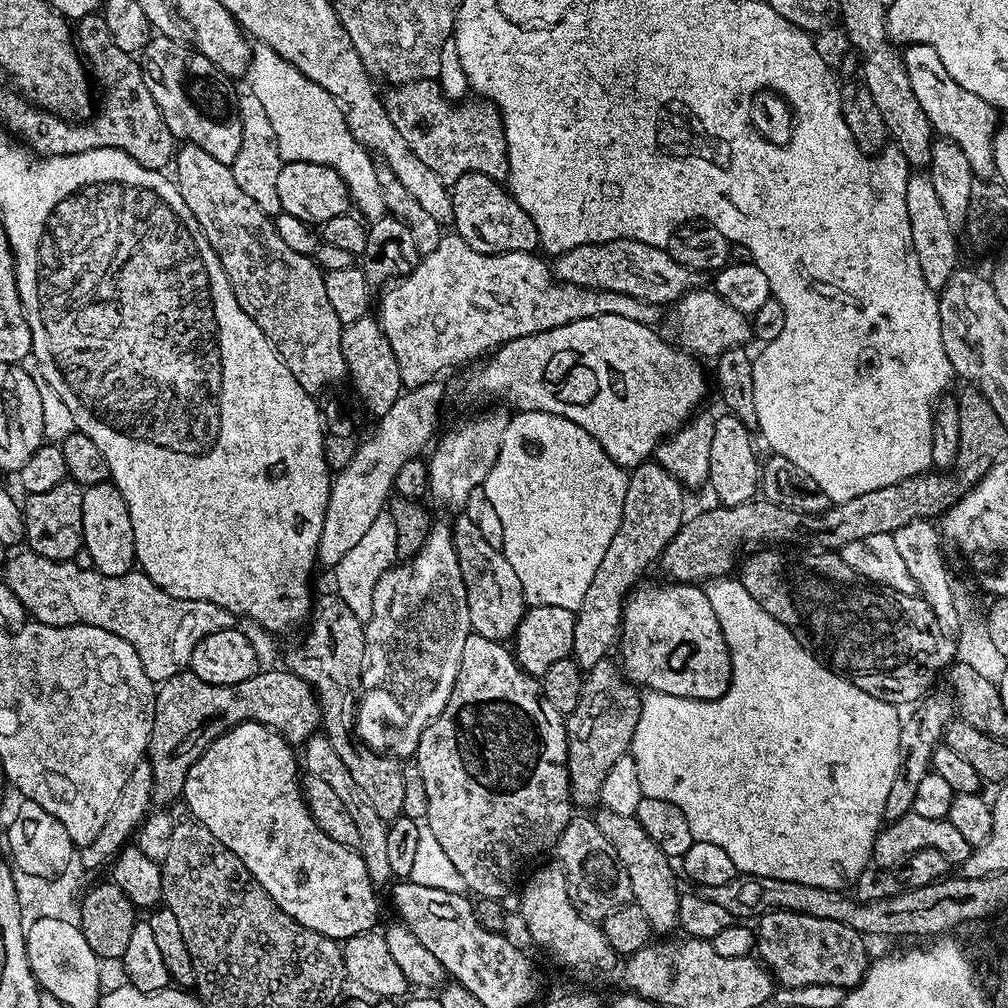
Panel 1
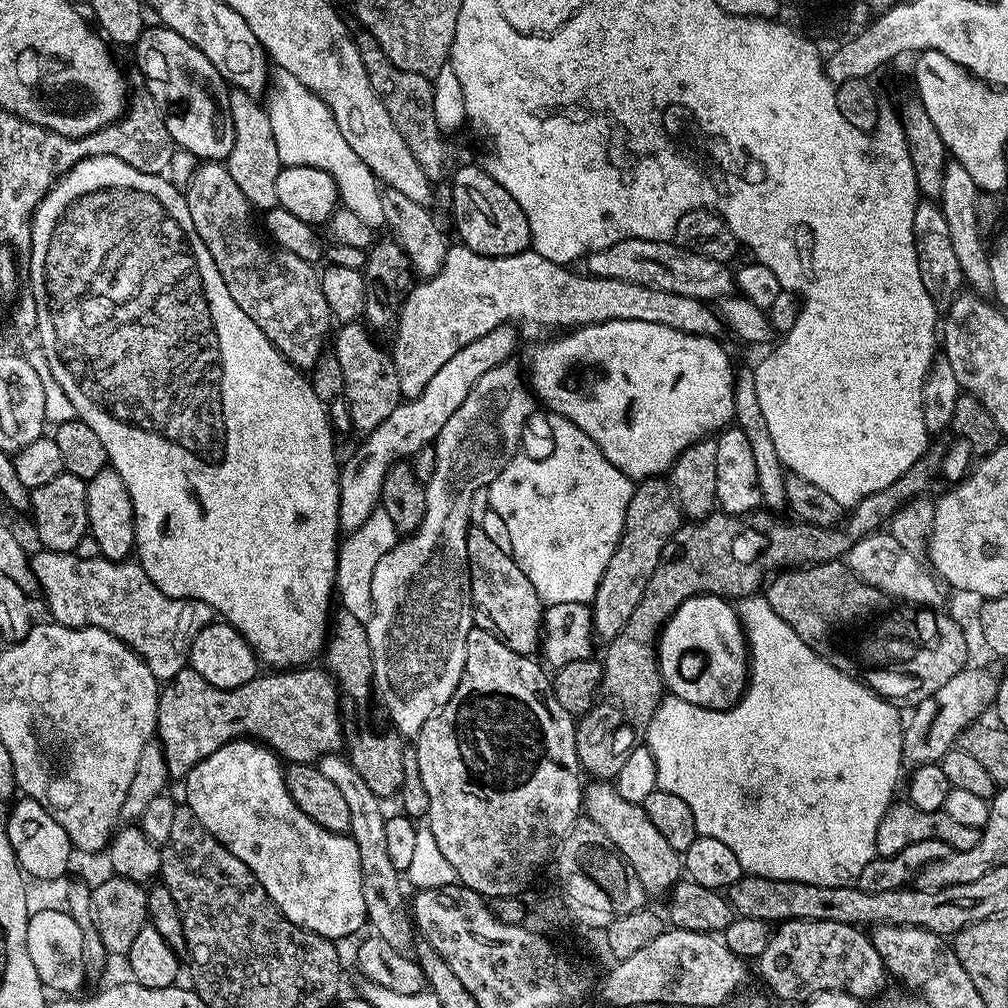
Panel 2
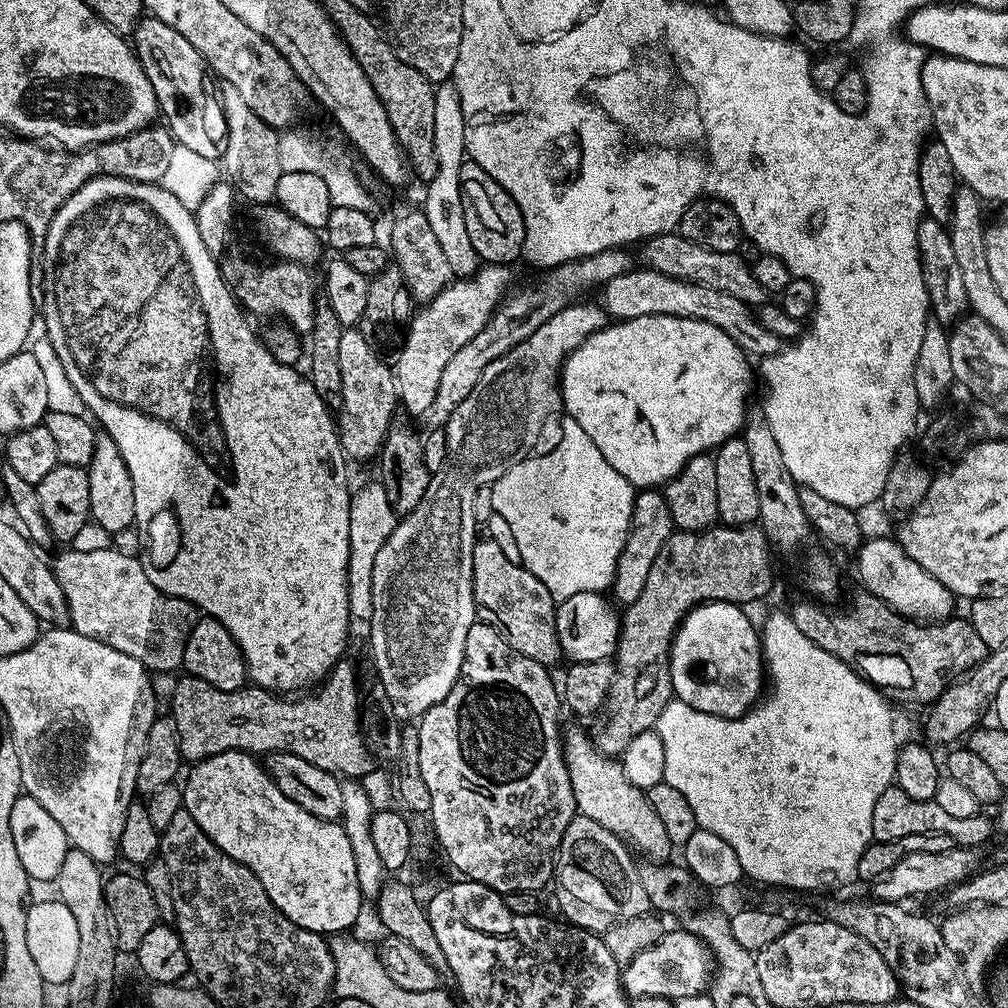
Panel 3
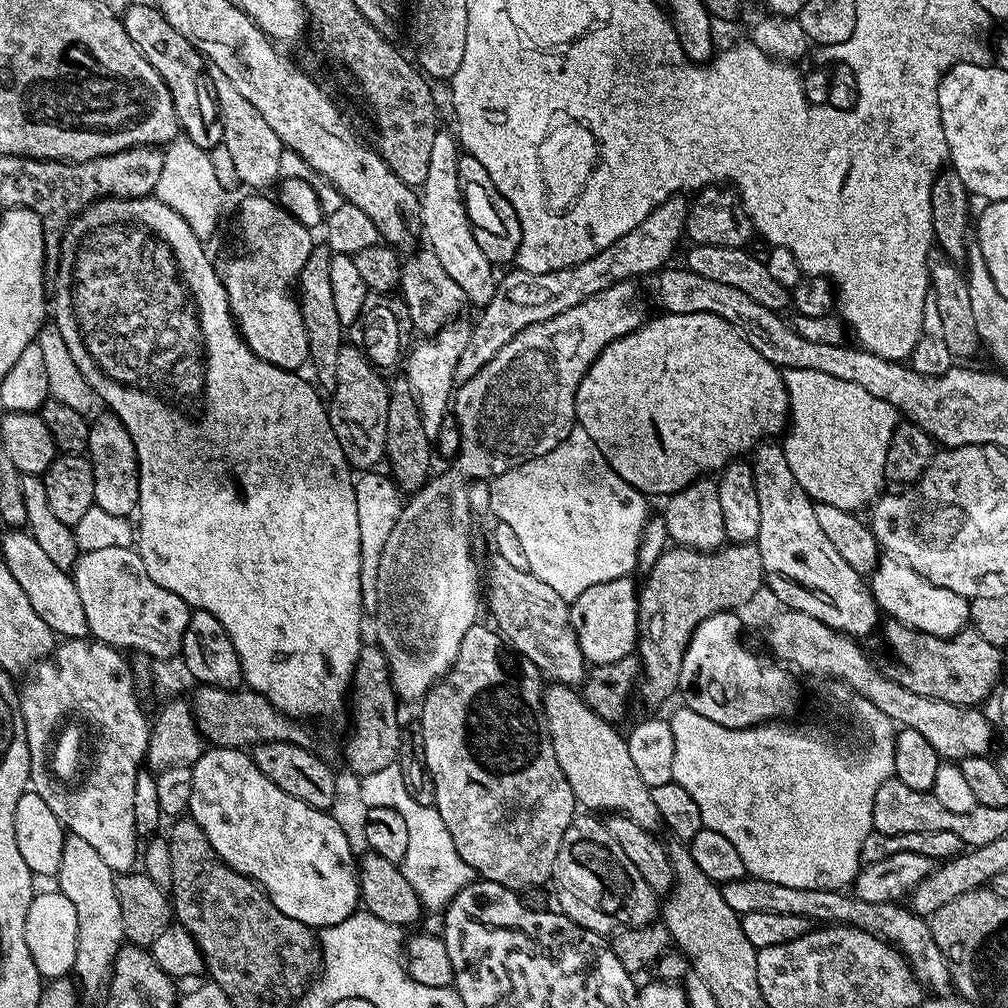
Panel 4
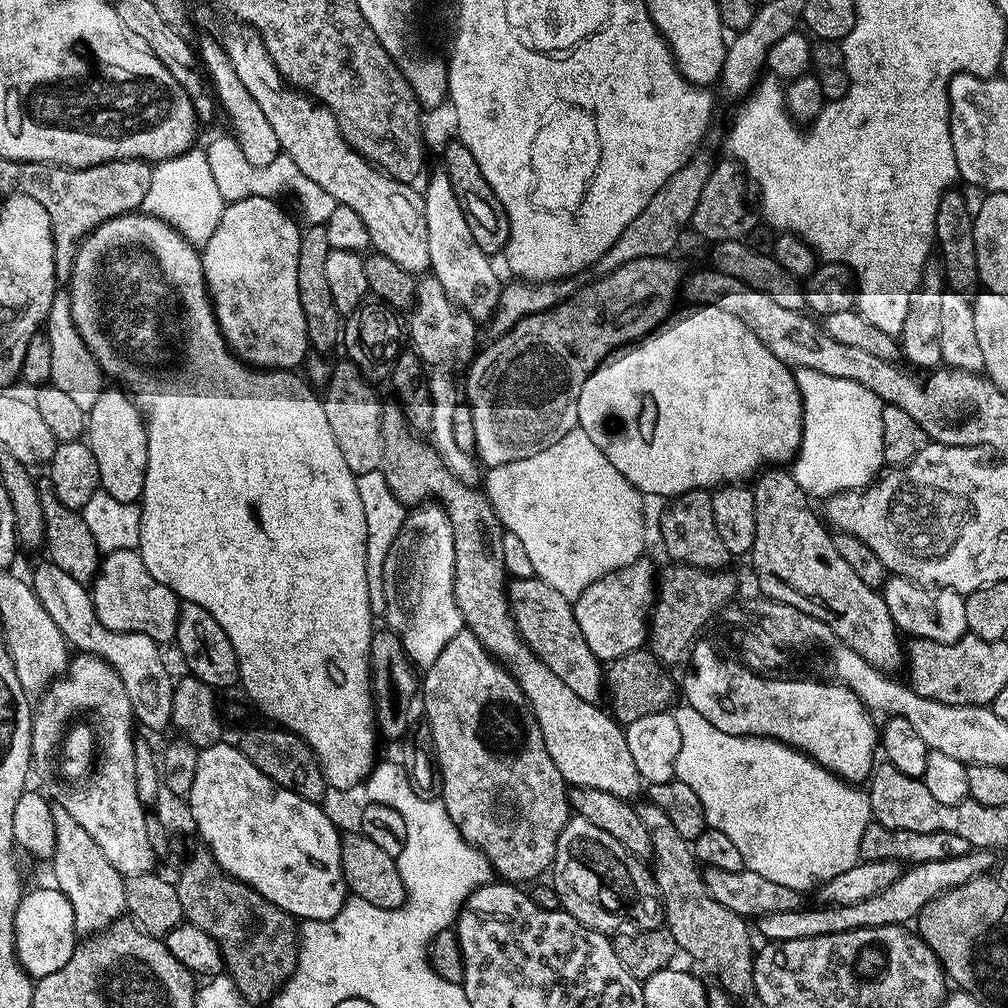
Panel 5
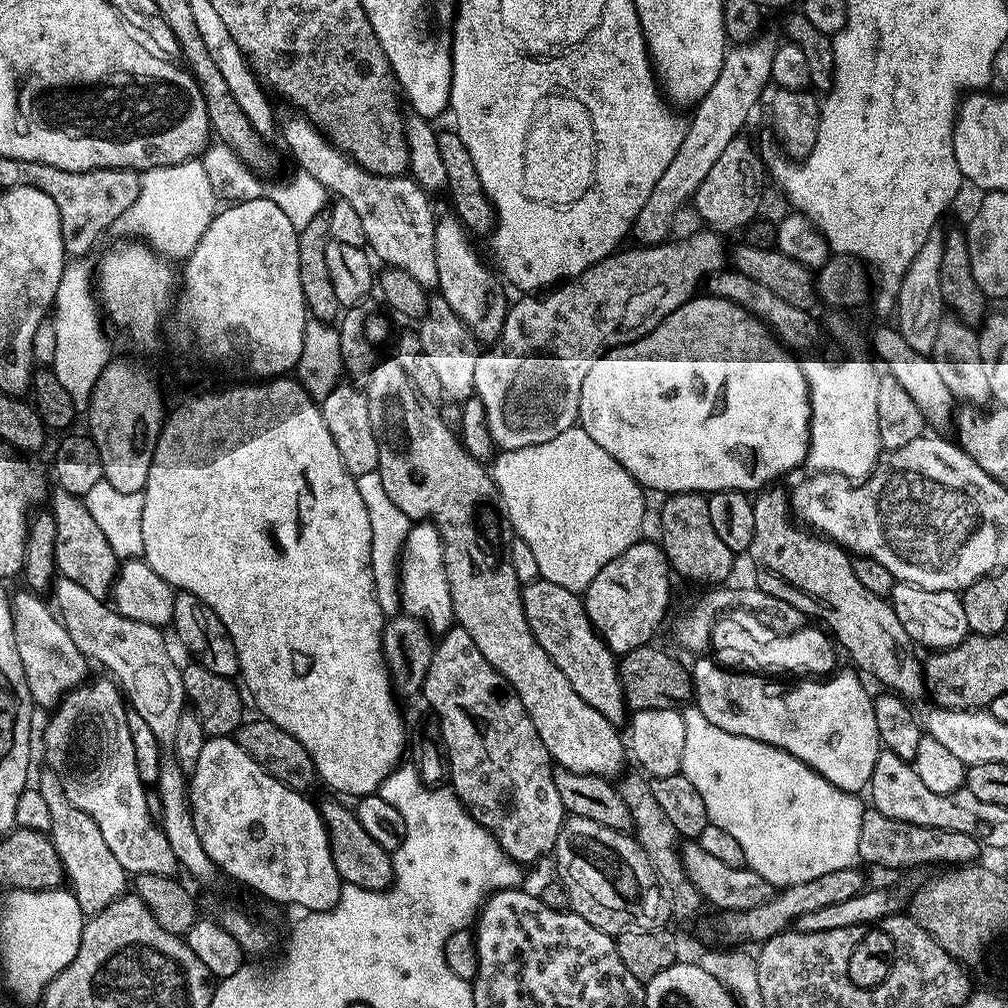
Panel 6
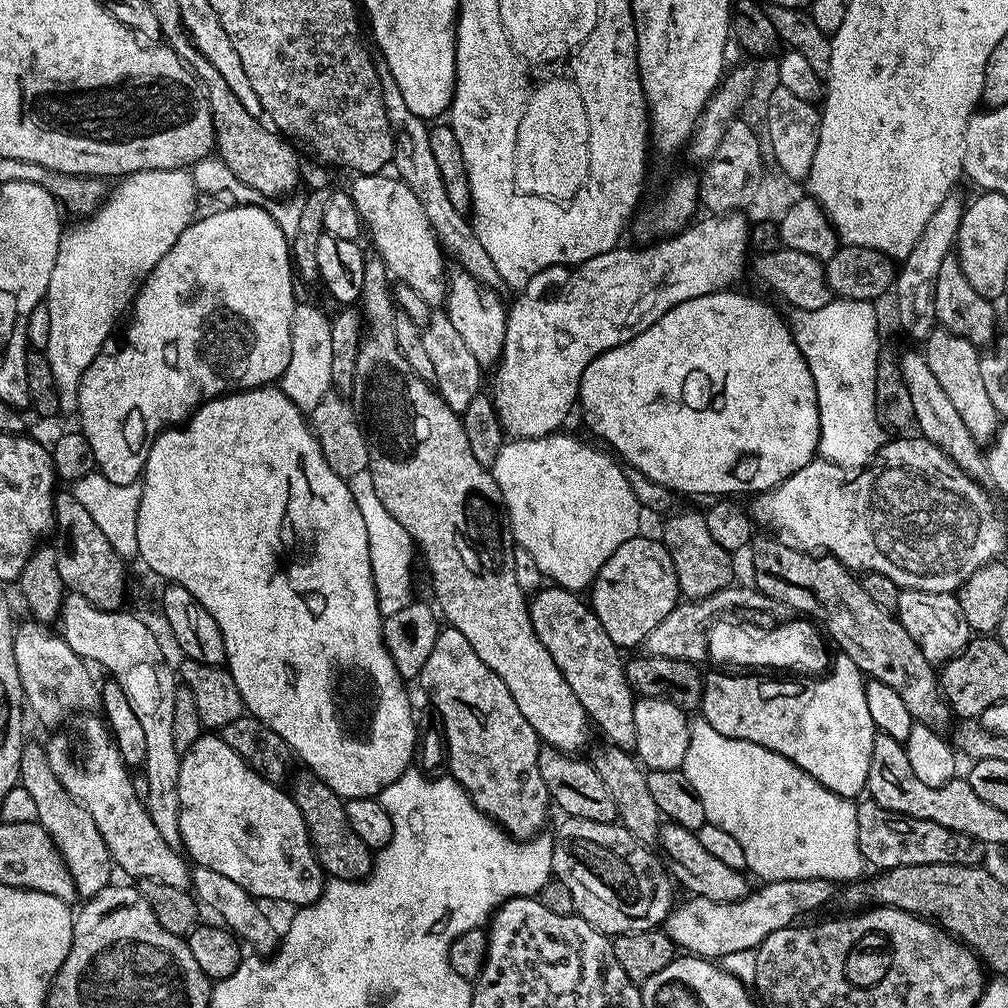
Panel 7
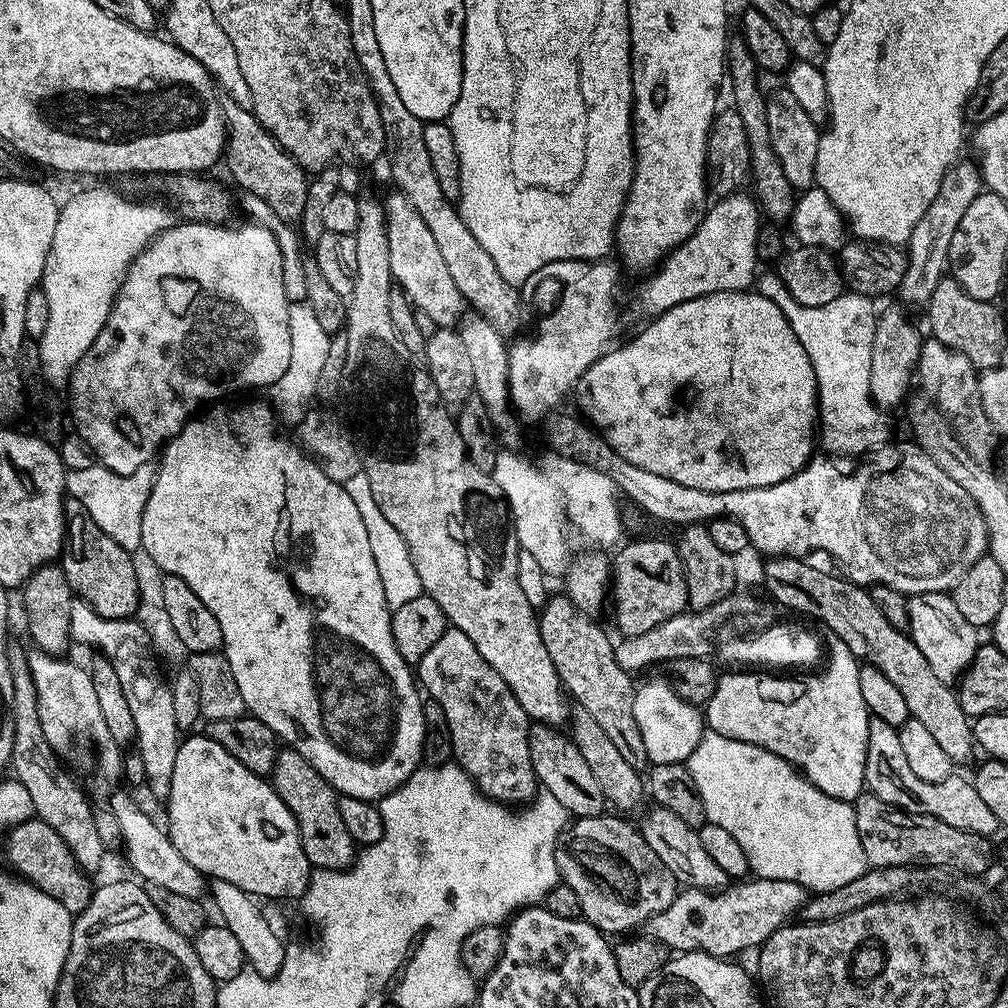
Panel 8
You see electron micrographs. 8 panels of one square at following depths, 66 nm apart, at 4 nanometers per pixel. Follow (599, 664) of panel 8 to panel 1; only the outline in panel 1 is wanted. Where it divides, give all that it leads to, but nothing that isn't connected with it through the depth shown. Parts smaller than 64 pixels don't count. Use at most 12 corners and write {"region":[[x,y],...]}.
{"region":[[463,514],[451,525],[472,631],[515,637],[522,582]]}

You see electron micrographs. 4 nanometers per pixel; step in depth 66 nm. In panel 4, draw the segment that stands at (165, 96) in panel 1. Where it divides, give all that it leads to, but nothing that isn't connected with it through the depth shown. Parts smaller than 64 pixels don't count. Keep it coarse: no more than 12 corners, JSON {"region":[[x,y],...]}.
{"region":[[155,3],[122,13],[130,42],[172,92],[181,133],[221,147],[200,51]]}

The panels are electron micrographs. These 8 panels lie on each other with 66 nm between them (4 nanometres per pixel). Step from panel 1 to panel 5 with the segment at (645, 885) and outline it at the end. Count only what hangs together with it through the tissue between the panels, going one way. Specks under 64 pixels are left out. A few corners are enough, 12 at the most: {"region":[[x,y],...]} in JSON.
{"region":[[380,413],[397,502],[439,502],[454,530],[454,596],[516,679],[565,785],[642,792],[626,731],[520,636],[502,527],[408,429]]}

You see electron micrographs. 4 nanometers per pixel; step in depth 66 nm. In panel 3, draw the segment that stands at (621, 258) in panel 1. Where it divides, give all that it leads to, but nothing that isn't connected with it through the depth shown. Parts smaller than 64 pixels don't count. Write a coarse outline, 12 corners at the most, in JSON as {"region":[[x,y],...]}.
{"region":[[676,232],[643,241],[643,267],[759,306],[770,294],[736,252]]}

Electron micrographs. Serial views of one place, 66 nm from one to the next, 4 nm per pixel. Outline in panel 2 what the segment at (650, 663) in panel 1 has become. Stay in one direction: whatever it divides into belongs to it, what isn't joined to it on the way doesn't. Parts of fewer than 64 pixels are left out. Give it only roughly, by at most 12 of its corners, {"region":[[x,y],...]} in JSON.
{"region":[[723,596],[674,610],[656,650],[671,695],[732,708],[748,645]]}

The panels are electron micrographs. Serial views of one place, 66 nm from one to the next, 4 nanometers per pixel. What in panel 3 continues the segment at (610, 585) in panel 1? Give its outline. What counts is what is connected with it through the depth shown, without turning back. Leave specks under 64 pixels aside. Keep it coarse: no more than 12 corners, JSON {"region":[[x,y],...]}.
{"region":[[643,489],[630,506],[612,594],[642,594],[675,531],[663,493]]}

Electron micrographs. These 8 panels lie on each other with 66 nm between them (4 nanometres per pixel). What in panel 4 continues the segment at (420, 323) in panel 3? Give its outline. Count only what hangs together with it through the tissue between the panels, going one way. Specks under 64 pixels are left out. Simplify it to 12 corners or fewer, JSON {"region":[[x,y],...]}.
{"region":[[445,323],[408,356],[406,379],[430,438],[449,415],[472,324]]}

